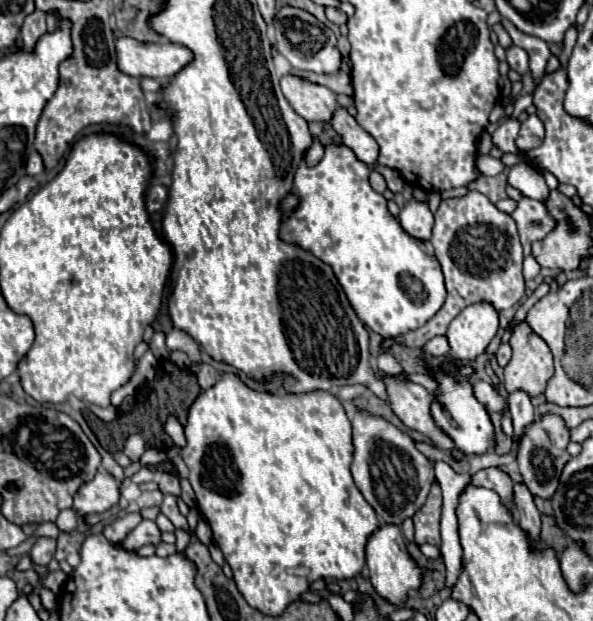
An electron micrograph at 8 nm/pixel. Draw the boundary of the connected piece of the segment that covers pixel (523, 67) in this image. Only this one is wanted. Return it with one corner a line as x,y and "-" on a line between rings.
510,45
510,47
506,49
506,59
508,59
510,69
518,71
520,75
528,73
528,55
526,55
524,49
520,49
520,47
516,47
516,45

